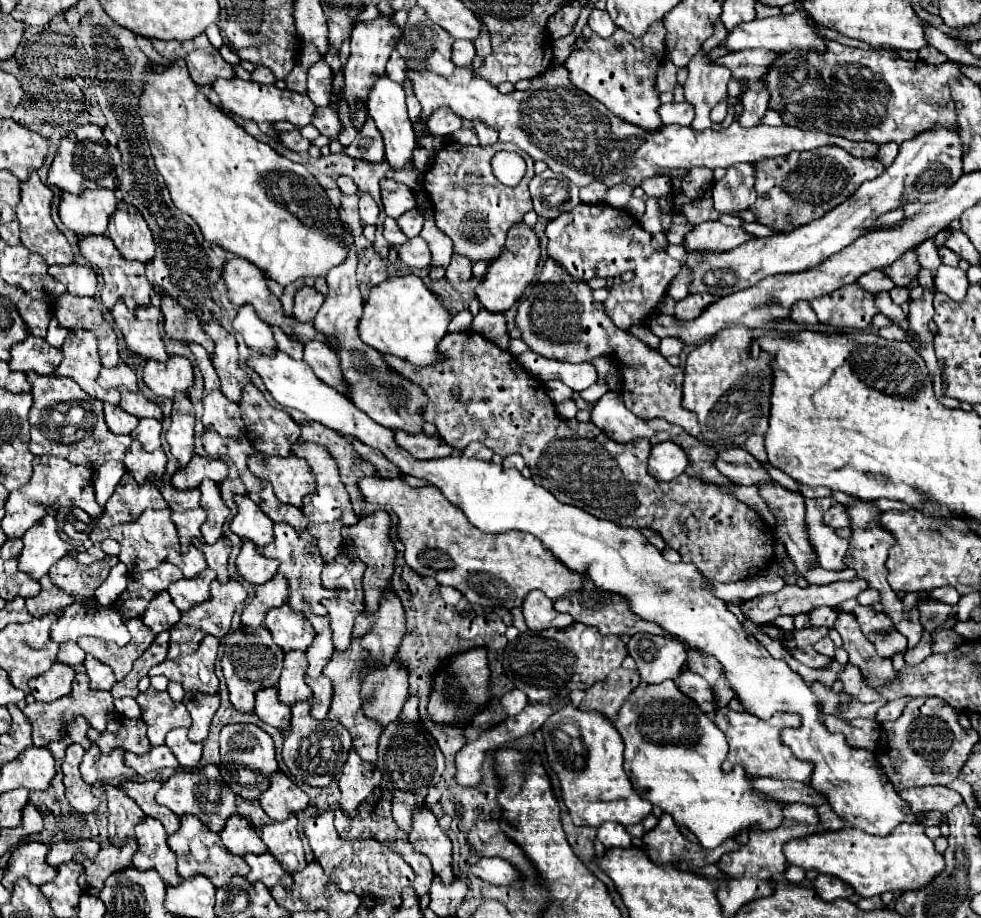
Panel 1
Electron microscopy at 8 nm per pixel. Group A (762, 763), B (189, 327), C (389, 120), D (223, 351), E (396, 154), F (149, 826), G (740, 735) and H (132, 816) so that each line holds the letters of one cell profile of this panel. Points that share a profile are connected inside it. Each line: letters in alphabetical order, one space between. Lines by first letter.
A G
B
C E
D
F
H

